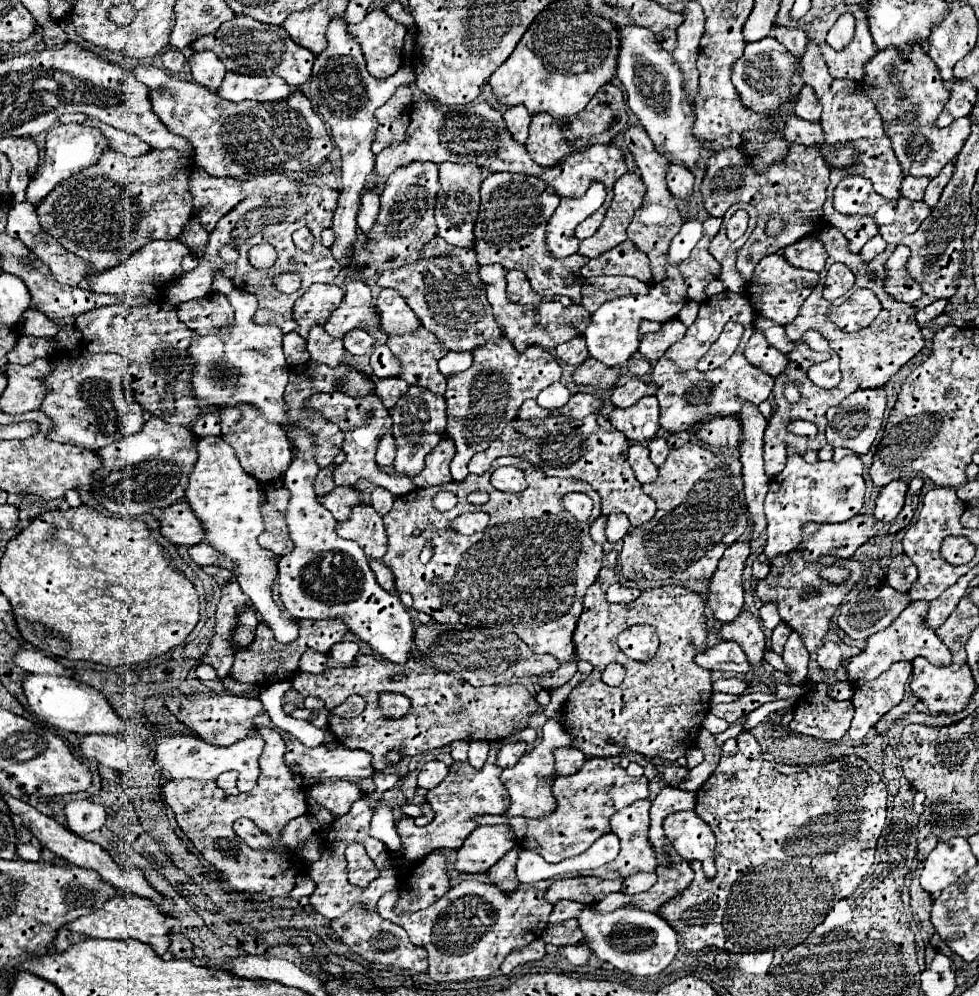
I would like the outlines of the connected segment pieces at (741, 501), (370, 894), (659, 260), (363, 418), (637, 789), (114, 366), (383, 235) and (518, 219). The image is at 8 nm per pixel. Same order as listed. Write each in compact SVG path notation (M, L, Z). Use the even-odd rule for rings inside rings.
M693 442L671 450L667 462L659 466L659 478L641 486L657 502L657 514L651 522L633 528L623 538L623 550L619 554L621 574L627 580L711 578L723 552L749 524L741 470L737 458L713 454Z
M373 772L373 780L375 780L375 790L371 793L371 796L367 800L359 800L351 806L351 810L341 816L339 820L335 820L333 824L333 830L329 834L329 840L323 848L323 854L317 862L313 862L309 866L309 876L315 880L317 884L317 890L315 894L311 896L311 906L315 912L319 912L321 916L325 916L329 922L331 922L331 928L333 932L337 934L337 938L349 946L355 954L359 954L363 960L367 962L379 962L379 964L391 964L391 966L397 966L397 968L405 968L405 970L411 970L411 972L425 972L427 970L427 952L419 946L415 946L409 938L407 938L407 932L389 922L389 920L383 920L379 916L379 912L375 912L375 904L377 900L385 894L385 892L391 892L391 890L397 890L397 876L395 876L395 870L389 866L391 862L391 854L389 850L383 846L383 842L375 840L369 836L369 822L373 816L373 802L379 797L383 796L383 793L390 790L395 786L397 782L397 776L393 772ZM351 842L359 842L367 848L367 854L369 858L377 864L379 868L379 878L375 878L369 886L365 888L359 888L359 886L349 886L349 880L347 880L347 862L345 862L345 846L351 844Z
M631 126L625 132L625 144L631 150L631 154L635 156L635 162L639 166L639 170L641 170L643 184L647 188L643 206L639 208L639 212L635 212L635 216L633 216L633 220L631 220L629 228L627 228L627 236L629 236L631 242L635 242L635 246L643 248L643 252L649 256L651 272L653 272L653 284L659 284L659 282L663 282L663 278L667 278L665 266L667 266L667 250L671 246L671 238L675 238L675 234L683 226L683 216L679 214L677 200L667 190L667 182L665 182L667 166L671 162L667 160L665 154L659 154L655 150L653 142L647 138L647 132L641 126Z
M335 390L331 394L313 394L309 398L309 408L319 410L327 420L335 422L345 434L343 452L347 458L335 470L335 484L337 486L355 486L359 480L369 480L371 484L383 487L398 496L417 488L407 476L385 474L375 464L375 448L379 444L379 438L385 432L389 432L389 428L391 428L389 410L383 410L383 404L379 402L379 398L375 398L375 390L371 390L371 394L365 394L363 398L351 398L349 394L343 394L343 390Z
M591 758L577 774L557 778L553 784L557 808L549 816L531 820L512 817L509 822L517 836L517 846L539 852L547 862L561 862L585 852L597 838L609 832L609 818L613 812L649 796L649 781L645 776L633 778L625 768L607 758Z
M77 348L71 352L63 352L63 356L59 356L55 370L47 376L47 386L49 386L49 394L45 396L41 410L53 418L55 426L49 432L49 440L55 442L63 442L63 444L75 444L87 450L97 452L103 446L109 446L111 442L121 440L123 436L131 436L137 434L143 424L145 424L145 410L143 406L139 406L139 402L135 402L131 390L123 390L123 360L117 354L91 354L85 348Z
M411 162L407 166L401 166L391 174L385 182L383 194L381 194L381 210L377 216L375 226L371 228L371 234L367 236L365 244L361 250L353 250L353 264L351 270L357 268L357 274L365 280L373 274L379 274L389 268L401 268L407 264L417 262L421 248L437 236L437 224L435 224L435 202L437 202L437 192L439 192L439 166L435 162Z
M495 172L489 174L483 184L481 184L481 210L475 222L475 252L477 252L477 262L483 264L495 264L499 262L505 270L523 270L525 276L531 282L531 288L539 296L553 296L553 294L565 294L569 296L575 304L581 302L581 284L583 278L579 274L581 266L589 262L585 260L555 260L551 258L551 252L547 250L545 244L545 226L551 214L559 206L559 196L551 190L551 186L545 186L543 180L535 176L523 176L523 174L511 174L511 172Z

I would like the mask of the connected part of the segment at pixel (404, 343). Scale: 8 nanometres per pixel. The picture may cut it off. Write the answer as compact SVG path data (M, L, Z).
M419 326L411 334L401 334L401 336L391 334L387 338L387 346L401 360L403 366L401 378L407 384L417 384L437 394L445 392L447 378L437 370L437 362L449 350L441 346L435 334Z

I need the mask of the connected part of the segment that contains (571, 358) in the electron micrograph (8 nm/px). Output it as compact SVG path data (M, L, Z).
M577 336L577 338L573 338L571 342L557 346L557 348L555 348L555 356L557 356L563 364L579 366L583 360L589 358L589 352L587 352L587 346L585 346L585 342L583 342L583 336Z

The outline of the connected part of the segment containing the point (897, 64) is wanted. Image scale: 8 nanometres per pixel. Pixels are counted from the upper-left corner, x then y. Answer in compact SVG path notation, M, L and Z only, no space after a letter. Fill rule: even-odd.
M919 44L913 46L913 52L909 54L907 60L899 58L899 52L893 48L877 52L875 58L865 66L863 88L865 88L867 96L873 100L877 112L881 114L881 118L885 122L893 120L893 118L903 118L907 122L933 124L949 98L949 92L937 72L935 64L931 62L931 58L923 52L923 48Z

